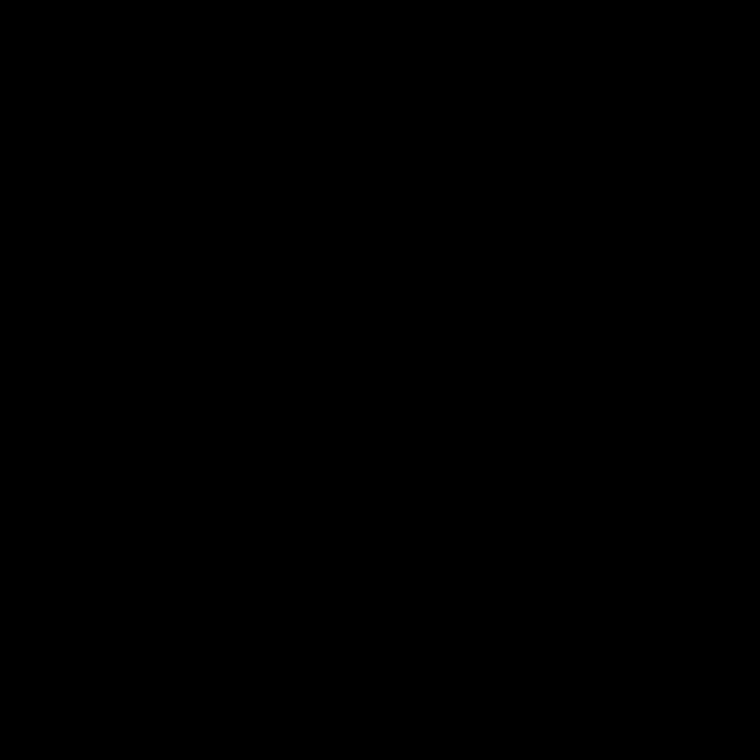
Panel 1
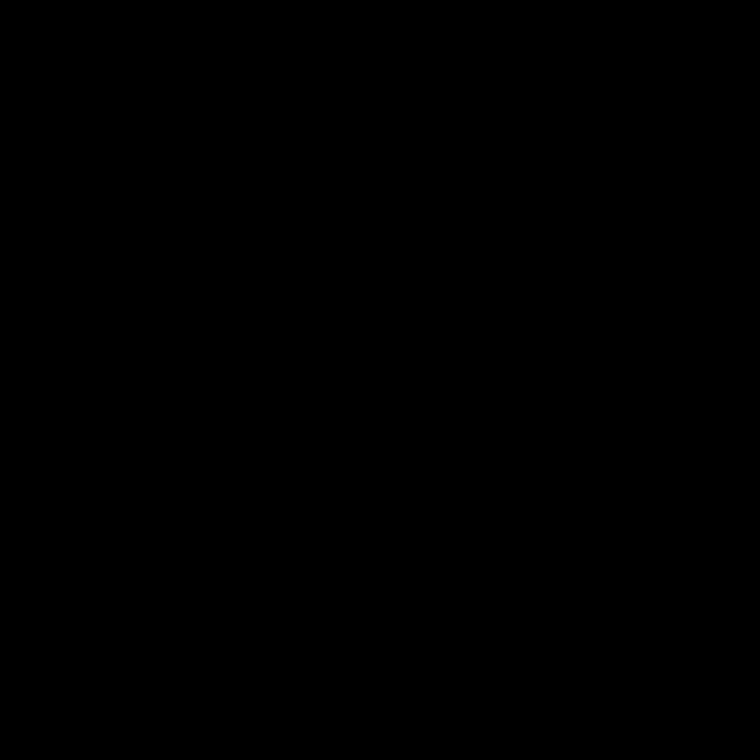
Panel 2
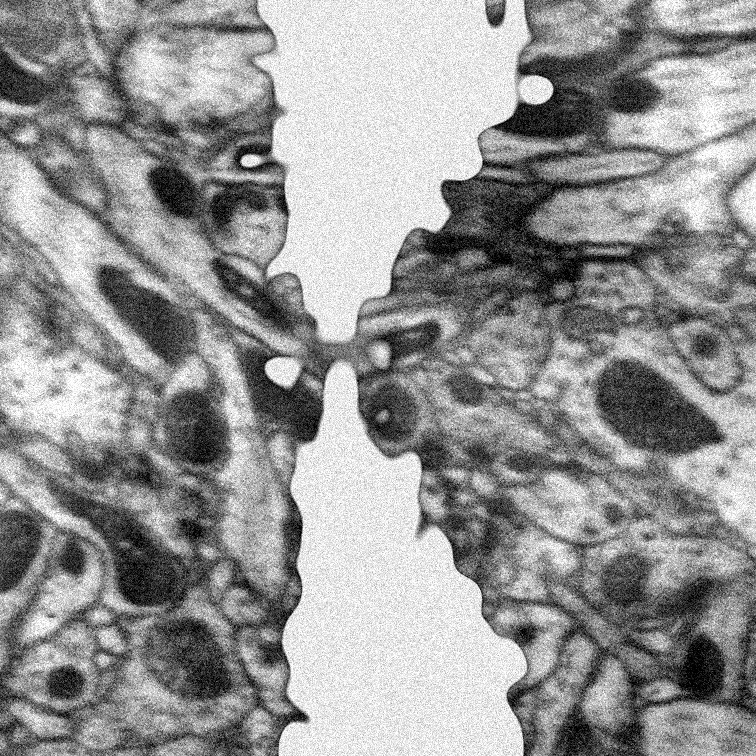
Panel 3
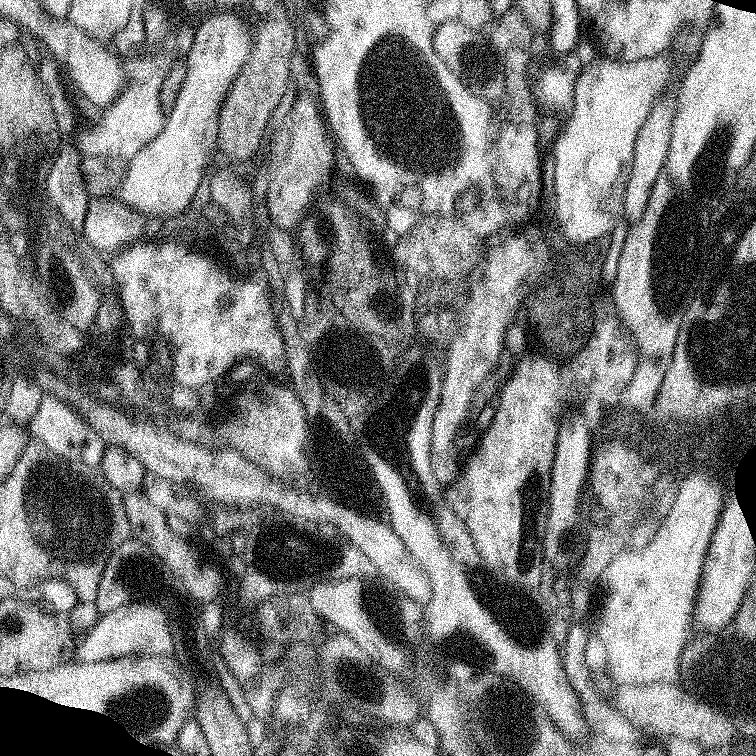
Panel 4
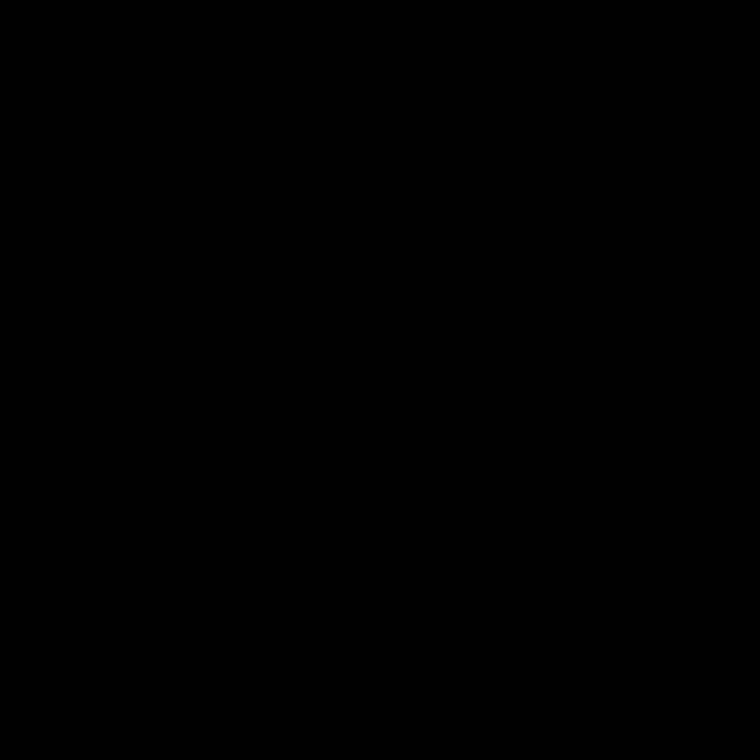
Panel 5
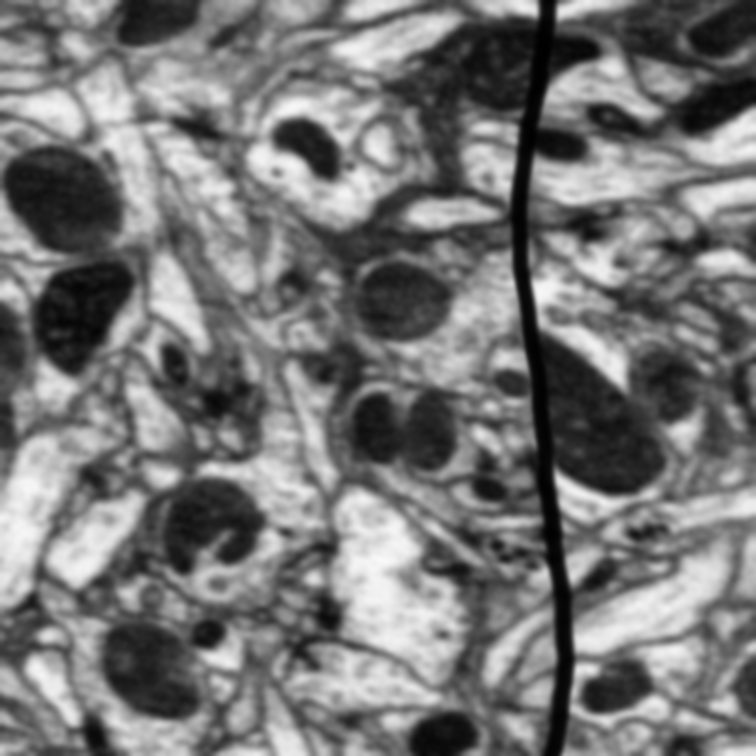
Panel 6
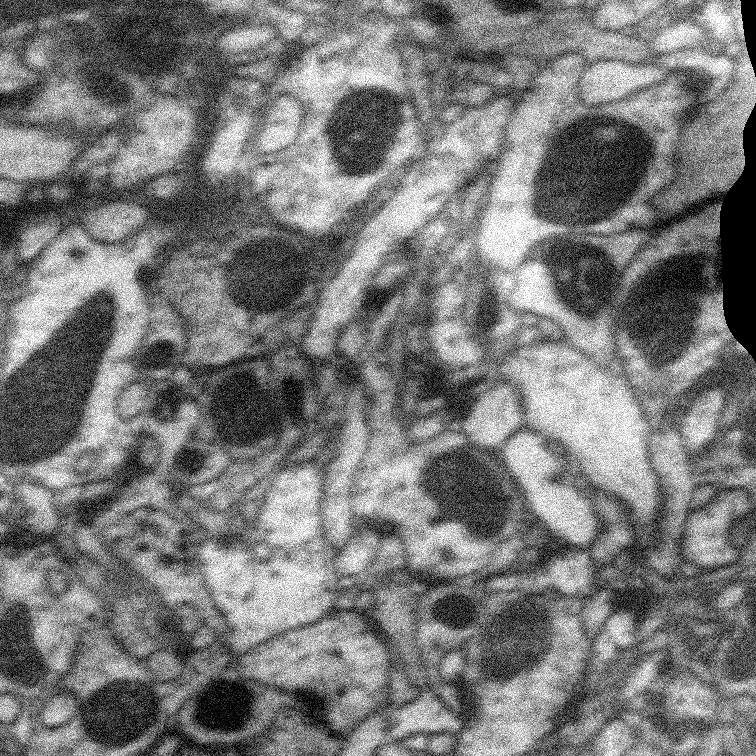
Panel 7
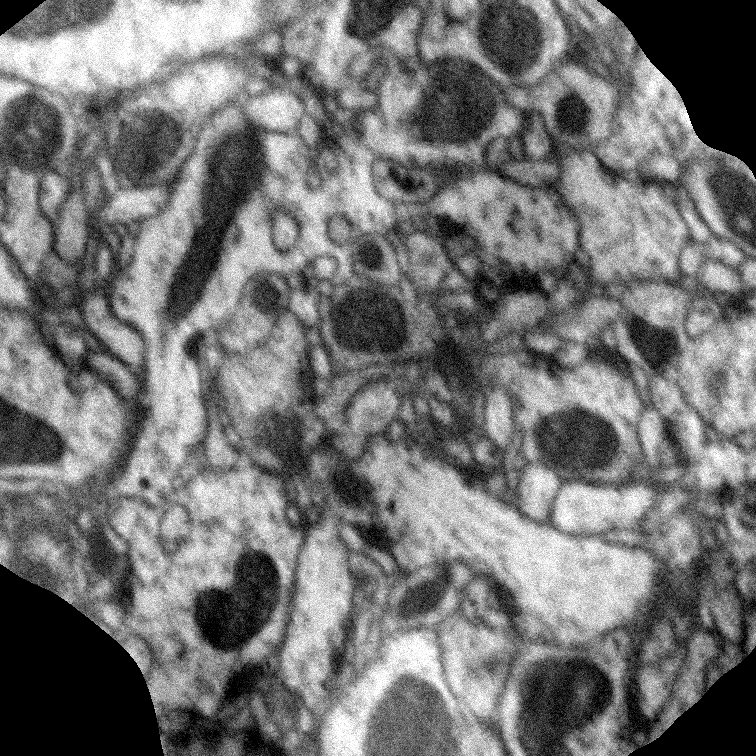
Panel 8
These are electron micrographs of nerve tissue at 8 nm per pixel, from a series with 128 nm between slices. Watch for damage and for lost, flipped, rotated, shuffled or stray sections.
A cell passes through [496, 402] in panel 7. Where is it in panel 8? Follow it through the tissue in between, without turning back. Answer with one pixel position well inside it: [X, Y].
[539, 484]

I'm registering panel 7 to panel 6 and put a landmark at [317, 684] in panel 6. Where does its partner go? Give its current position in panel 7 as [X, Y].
[351, 658]

